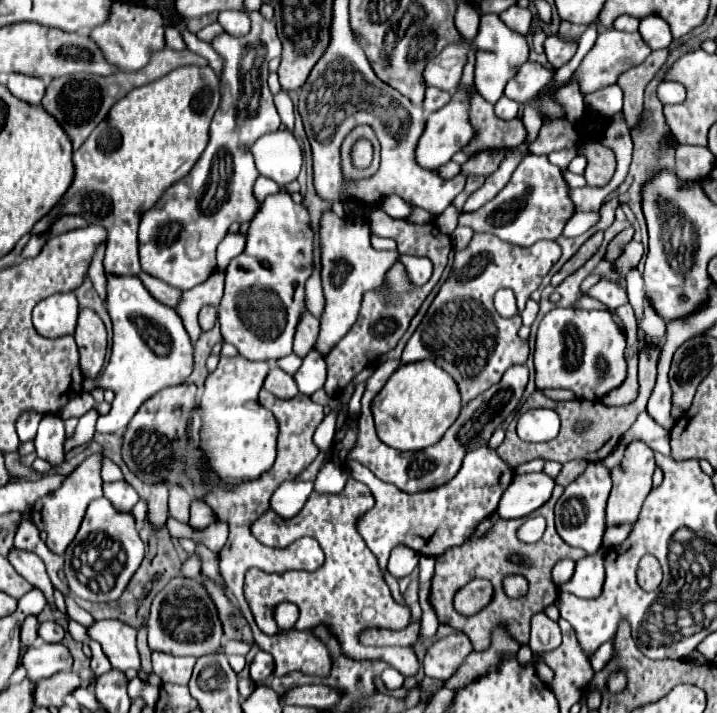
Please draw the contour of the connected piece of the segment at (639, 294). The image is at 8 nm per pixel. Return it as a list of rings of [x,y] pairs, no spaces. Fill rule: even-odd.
[[[637,268],[629,272],[625,280],[629,303],[634,309],[636,318],[639,320],[639,318],[641,318],[641,314],[643,314],[644,284],[642,278],[633,278],[636,276],[642,276],[642,274],[638,271]]]

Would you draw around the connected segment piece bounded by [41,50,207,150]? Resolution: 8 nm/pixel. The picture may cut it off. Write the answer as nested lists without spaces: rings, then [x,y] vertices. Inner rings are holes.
[[[163,50],[153,52],[149,58],[149,64],[143,66],[137,72],[115,72],[111,76],[95,76],[95,74],[75,74],[75,76],[61,76],[51,80],[45,98],[41,102],[41,106],[59,122],[59,126],[65,130],[65,134],[69,136],[73,150],[77,150],[85,138],[91,134],[91,130],[107,116],[109,108],[123,98],[127,92],[131,92],[137,86],[143,86],[147,82],[153,82],[155,78],[165,76],[167,72],[179,68],[179,66],[187,66],[187,64],[197,64],[197,66],[207,66],[207,60],[185,50],[185,52],[169,52],[167,50],[167,62],[163,62]]]

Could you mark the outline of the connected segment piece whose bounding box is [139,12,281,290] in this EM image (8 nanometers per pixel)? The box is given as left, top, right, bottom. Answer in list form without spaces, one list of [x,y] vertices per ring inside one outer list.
[[[259,12],[246,13],[251,20],[251,32],[247,36],[235,38],[231,34],[223,34],[211,42],[213,50],[223,58],[223,70],[219,76],[221,104],[211,120],[207,148],[203,150],[195,168],[183,180],[179,180],[171,188],[167,188],[163,192],[163,196],[159,198],[159,202],[141,216],[141,224],[139,224],[141,270],[163,280],[165,284],[169,284],[177,290],[189,290],[189,288],[205,282],[217,268],[215,250],[217,250],[217,244],[227,234],[229,226],[233,222],[237,222],[237,224],[251,222],[253,216],[257,214],[259,200],[253,194],[253,186],[255,186],[259,172],[253,166],[255,162],[253,162],[251,146],[255,144],[255,140],[259,136],[267,134],[267,132],[275,132],[281,124],[277,108],[273,104],[273,94],[269,92],[269,86],[267,86],[267,58],[275,58],[281,54],[281,40],[277,36],[273,22],[263,20],[263,16]]]

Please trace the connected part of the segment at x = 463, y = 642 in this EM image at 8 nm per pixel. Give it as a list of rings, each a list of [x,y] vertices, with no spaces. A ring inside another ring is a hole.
[[[461,632],[433,642],[427,648],[427,654],[423,658],[425,676],[435,678],[435,680],[449,678],[455,672],[455,668],[463,662],[467,652],[471,652],[471,650],[473,650],[473,646],[471,646],[469,638]]]

